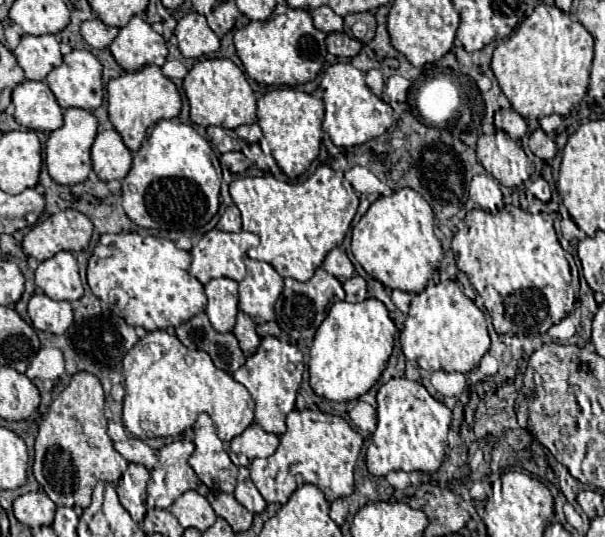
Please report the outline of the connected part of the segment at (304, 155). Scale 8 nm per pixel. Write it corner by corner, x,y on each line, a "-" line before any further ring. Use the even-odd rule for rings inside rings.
277,88
267,92
261,100
257,100
257,124
261,126
264,135
260,147
264,153
273,154
279,168
291,180
301,176
319,154
323,138
321,130
323,114
325,114
323,100
293,88

